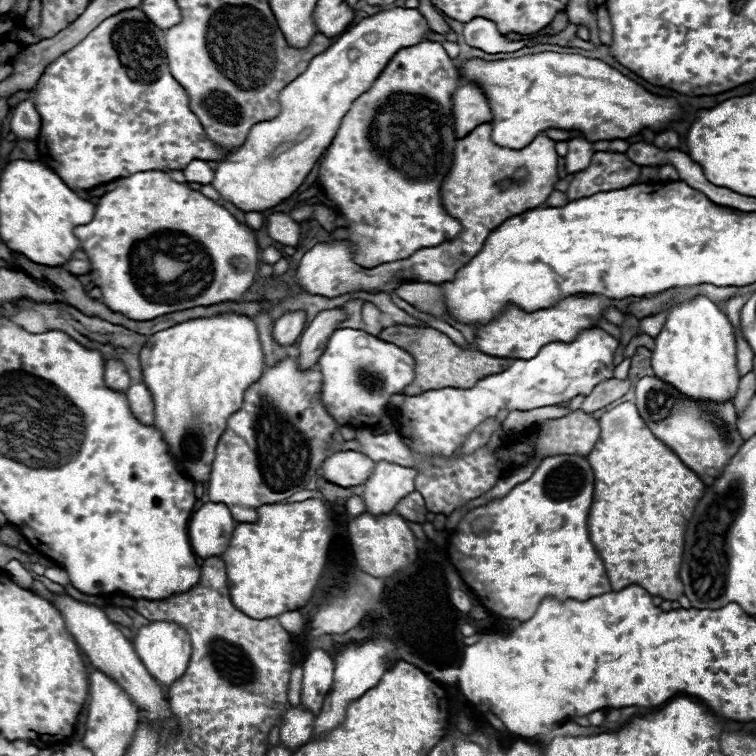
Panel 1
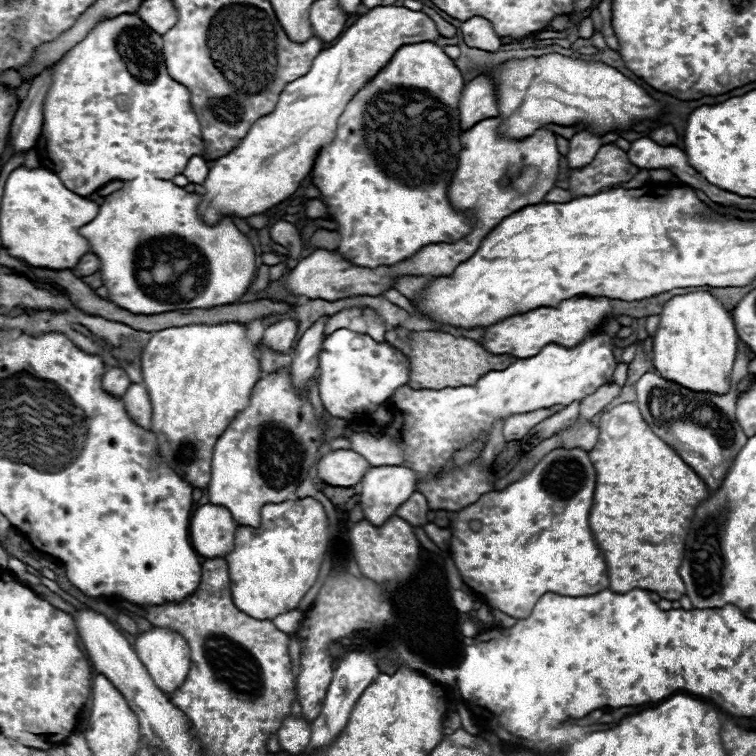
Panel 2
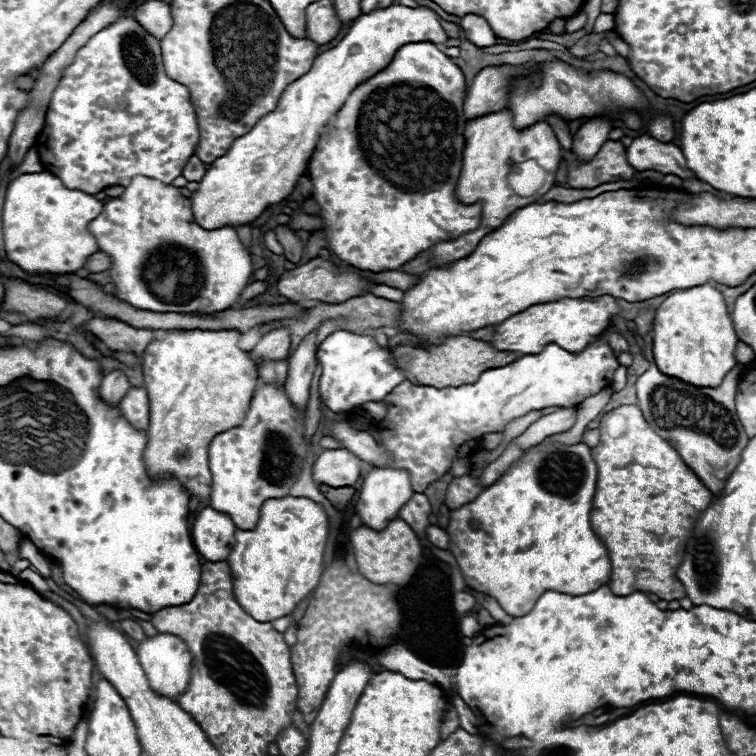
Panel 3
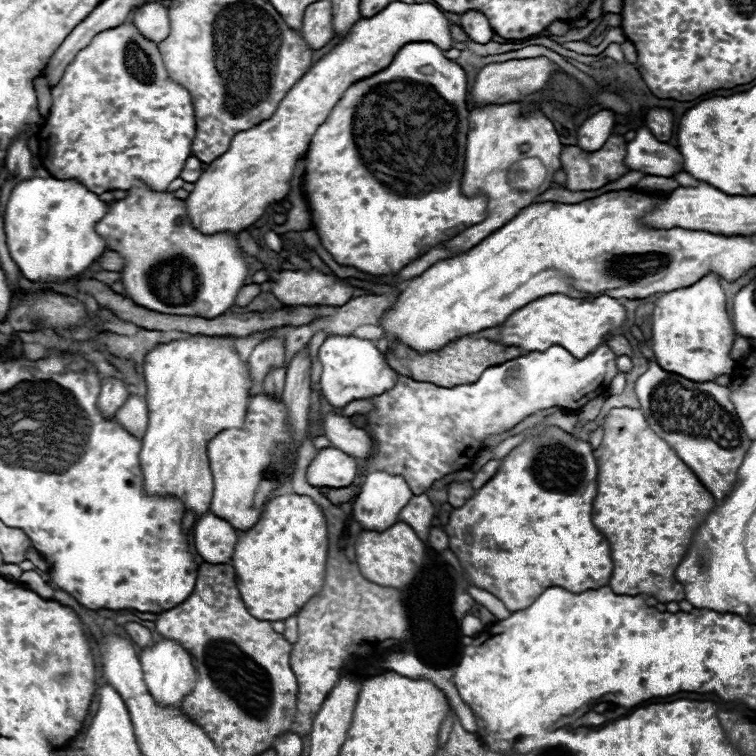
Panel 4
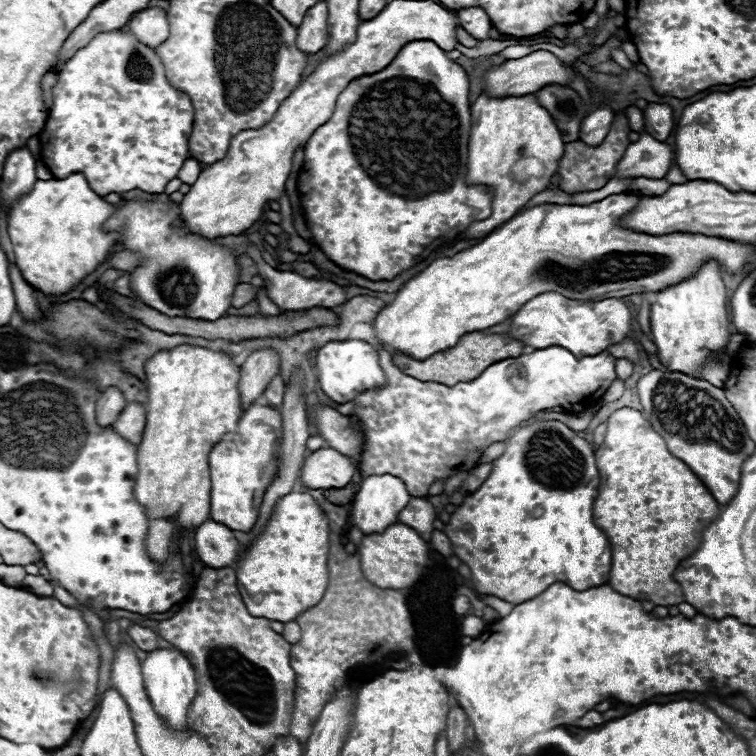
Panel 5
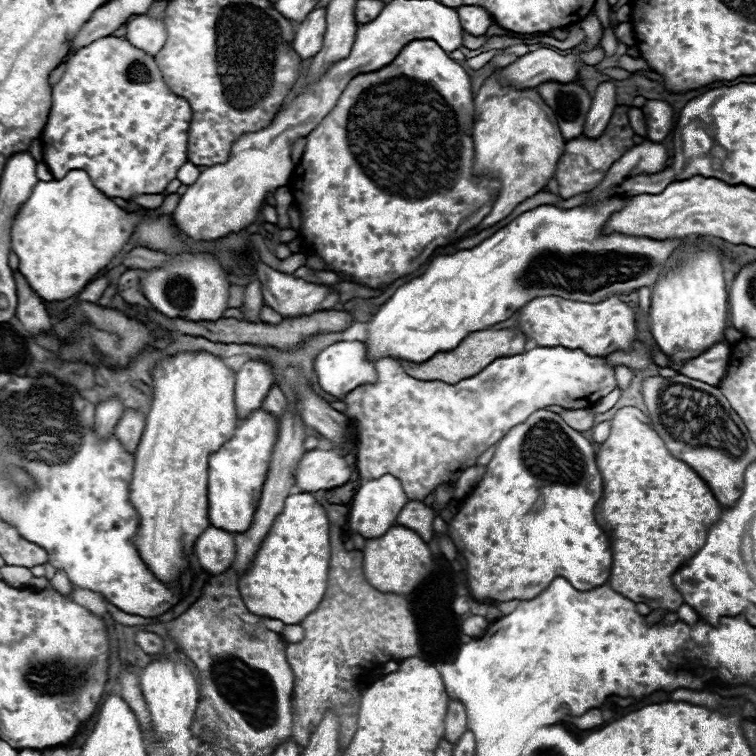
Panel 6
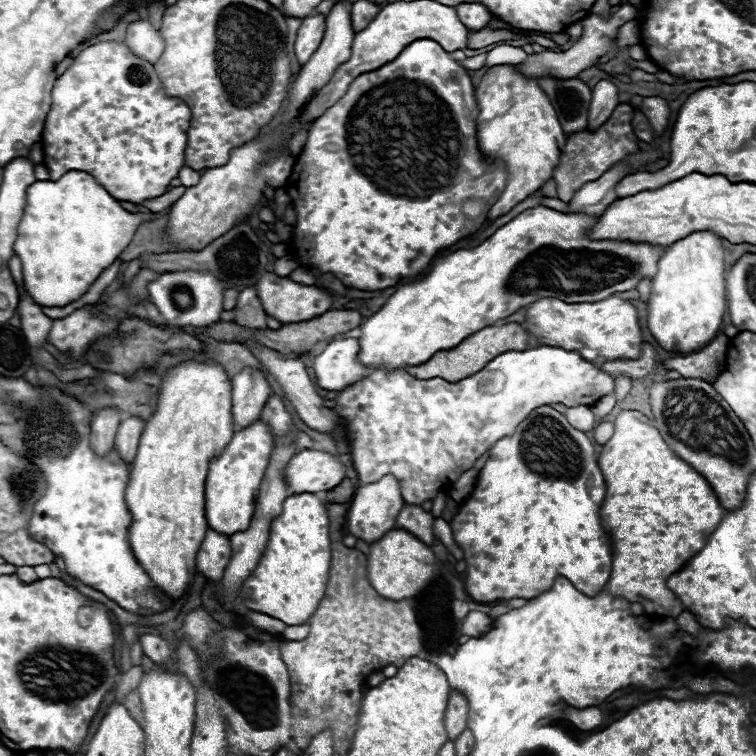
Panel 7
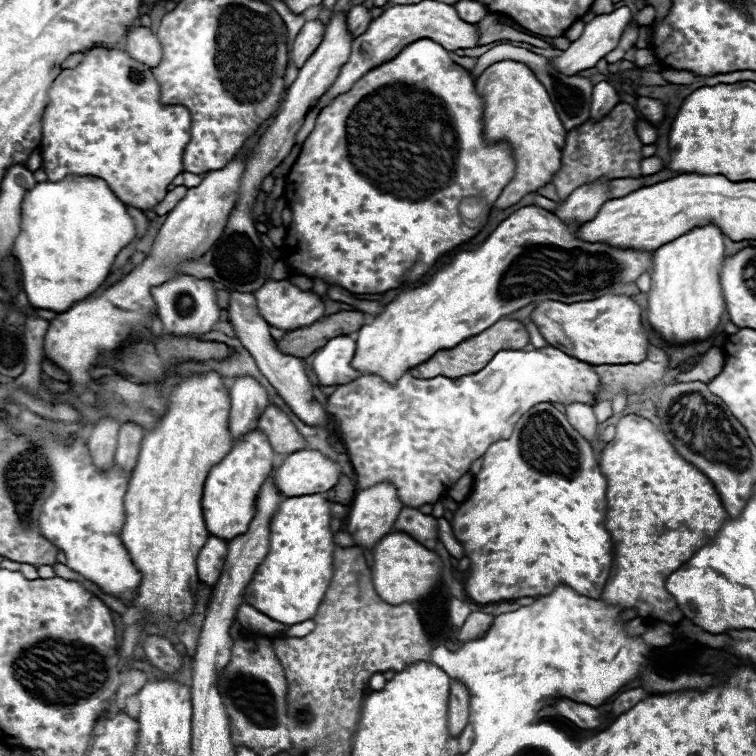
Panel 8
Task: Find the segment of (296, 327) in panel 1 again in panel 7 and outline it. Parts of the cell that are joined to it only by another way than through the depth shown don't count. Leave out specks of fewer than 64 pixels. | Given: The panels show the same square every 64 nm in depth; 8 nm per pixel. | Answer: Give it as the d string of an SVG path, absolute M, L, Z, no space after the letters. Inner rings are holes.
M244 368L240 374L232 376L232 420L234 428L248 428L260 418L264 404L270 398L270 384L264 380L262 372L254 368Z

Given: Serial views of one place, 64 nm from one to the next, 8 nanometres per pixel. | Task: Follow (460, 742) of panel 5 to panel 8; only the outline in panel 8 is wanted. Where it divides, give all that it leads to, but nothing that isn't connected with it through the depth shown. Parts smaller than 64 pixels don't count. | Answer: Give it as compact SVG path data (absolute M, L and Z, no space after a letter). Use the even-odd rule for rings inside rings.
M452 680L448 702L448 730L452 736L458 736L468 724L468 706L470 706L470 694L466 686L458 680Z

